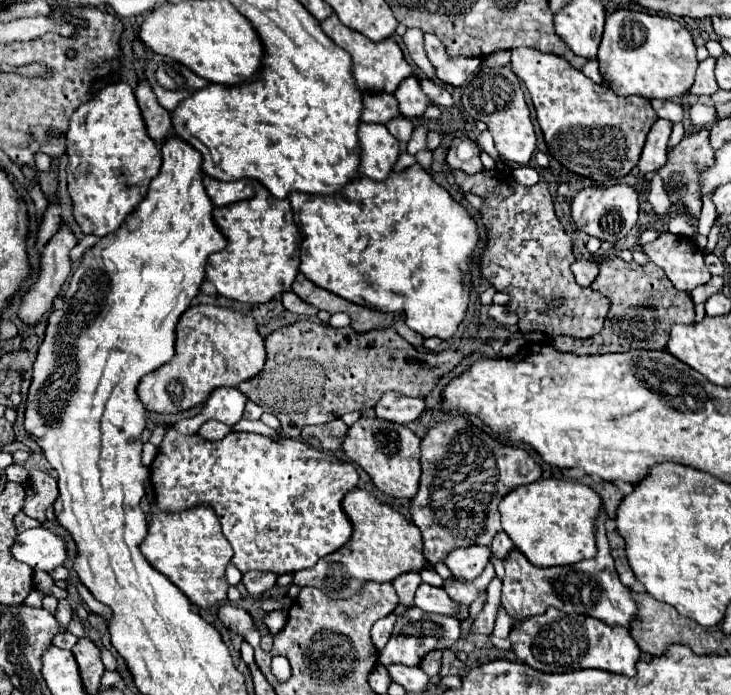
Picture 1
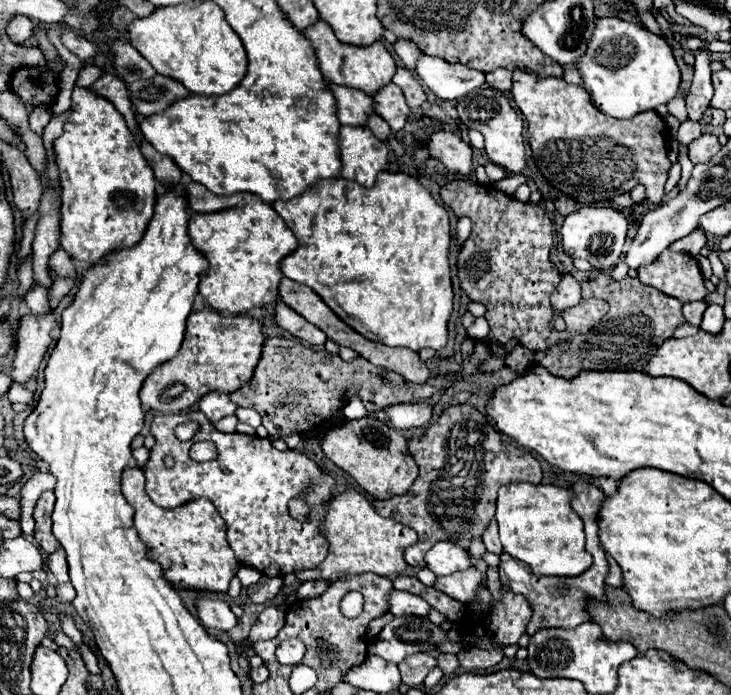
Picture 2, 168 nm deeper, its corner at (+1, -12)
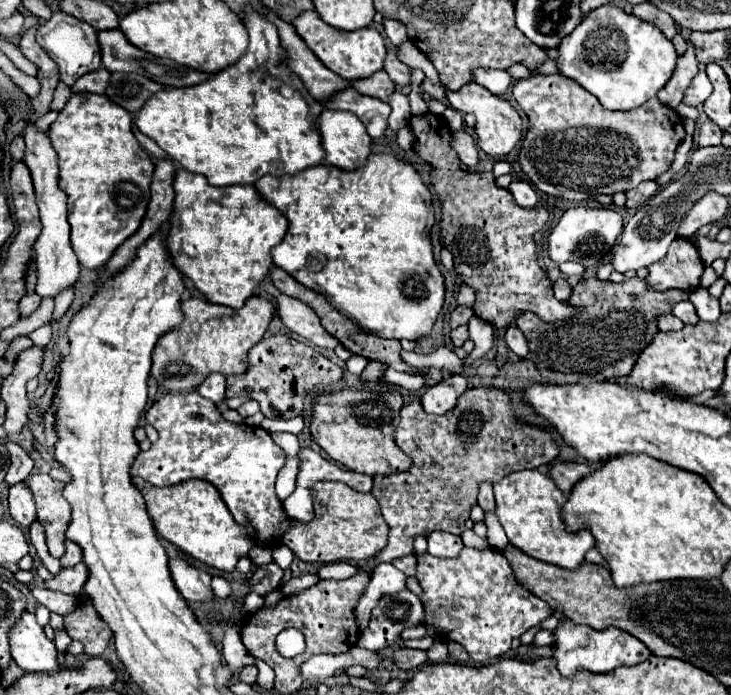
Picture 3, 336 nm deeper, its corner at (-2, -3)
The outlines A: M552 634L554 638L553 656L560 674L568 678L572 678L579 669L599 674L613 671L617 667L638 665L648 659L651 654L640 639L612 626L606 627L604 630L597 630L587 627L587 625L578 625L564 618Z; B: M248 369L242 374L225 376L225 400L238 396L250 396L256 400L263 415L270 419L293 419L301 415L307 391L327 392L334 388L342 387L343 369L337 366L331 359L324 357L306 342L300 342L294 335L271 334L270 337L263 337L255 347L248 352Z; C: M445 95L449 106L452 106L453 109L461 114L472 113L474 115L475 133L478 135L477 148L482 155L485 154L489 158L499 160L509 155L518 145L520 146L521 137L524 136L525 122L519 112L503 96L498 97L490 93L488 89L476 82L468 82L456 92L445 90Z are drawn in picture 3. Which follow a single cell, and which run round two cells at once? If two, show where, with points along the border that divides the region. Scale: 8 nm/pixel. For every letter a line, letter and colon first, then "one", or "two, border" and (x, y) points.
A: one
B: one
C: one

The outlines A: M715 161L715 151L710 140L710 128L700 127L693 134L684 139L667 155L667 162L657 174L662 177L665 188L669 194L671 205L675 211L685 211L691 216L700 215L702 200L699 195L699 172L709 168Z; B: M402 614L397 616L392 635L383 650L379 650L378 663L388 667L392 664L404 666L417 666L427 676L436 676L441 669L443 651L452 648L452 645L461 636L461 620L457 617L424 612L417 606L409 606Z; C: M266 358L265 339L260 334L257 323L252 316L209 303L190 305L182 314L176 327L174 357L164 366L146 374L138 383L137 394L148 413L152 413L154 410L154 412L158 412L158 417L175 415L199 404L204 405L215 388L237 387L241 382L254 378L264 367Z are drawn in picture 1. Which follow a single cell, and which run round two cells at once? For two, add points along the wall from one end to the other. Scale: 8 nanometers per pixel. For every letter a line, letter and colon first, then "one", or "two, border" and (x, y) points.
A: one
B: two, border (442, 651), (440, 649), (428, 651), (418, 661), (417, 665)
C: one

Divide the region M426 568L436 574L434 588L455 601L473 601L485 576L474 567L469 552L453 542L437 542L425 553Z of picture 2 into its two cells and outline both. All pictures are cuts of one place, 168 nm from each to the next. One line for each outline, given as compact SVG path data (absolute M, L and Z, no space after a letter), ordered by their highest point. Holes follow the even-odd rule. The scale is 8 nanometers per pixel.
M437 542L425 553L426 568L438 577L450 576L457 571L464 571L474 567L469 552L462 550L453 542Z
M475 567L464 571L457 571L450 576L437 577L434 588L437 591L444 592L444 595L450 596L455 601L467 604L473 601L476 590L482 582L485 582L485 576Z

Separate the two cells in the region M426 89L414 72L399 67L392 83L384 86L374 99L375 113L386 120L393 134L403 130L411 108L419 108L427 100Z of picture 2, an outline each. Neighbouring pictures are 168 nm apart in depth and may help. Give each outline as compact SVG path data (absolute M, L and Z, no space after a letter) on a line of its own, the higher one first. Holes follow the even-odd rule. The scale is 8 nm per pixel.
M399 67L395 71L392 83L397 84L403 90L410 108L419 108L427 100L424 85L417 79L414 72L407 70L407 68Z
M390 83L377 92L374 99L375 113L386 120L393 134L403 130L411 112L403 90L397 84Z

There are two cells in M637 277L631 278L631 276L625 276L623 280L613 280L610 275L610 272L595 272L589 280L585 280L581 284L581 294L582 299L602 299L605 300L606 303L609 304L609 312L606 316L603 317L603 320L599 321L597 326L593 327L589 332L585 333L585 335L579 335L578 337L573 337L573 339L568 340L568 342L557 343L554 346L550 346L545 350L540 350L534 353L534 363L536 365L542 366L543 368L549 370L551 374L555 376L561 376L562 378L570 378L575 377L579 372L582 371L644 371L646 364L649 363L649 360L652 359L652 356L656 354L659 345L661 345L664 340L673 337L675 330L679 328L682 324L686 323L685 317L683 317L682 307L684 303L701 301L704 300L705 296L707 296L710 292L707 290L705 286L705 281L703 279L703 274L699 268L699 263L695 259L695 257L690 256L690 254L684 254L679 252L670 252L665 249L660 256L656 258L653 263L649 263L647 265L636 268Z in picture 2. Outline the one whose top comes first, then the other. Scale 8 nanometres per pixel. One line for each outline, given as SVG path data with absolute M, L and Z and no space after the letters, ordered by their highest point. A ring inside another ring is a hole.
M665 249L653 263L636 268L641 283L683 303L704 300L710 292L705 286L699 263L690 254Z
M595 272L589 280L581 284L582 299L602 299L609 304L609 312L585 335L579 335L568 342L557 343L545 350L534 353L534 363L562 378L575 377L582 371L644 371L646 364L656 354L664 340L673 337L675 330L686 323L683 317L683 302L663 294L658 288L641 283L638 278L625 276L623 280L613 280L610 272Z

